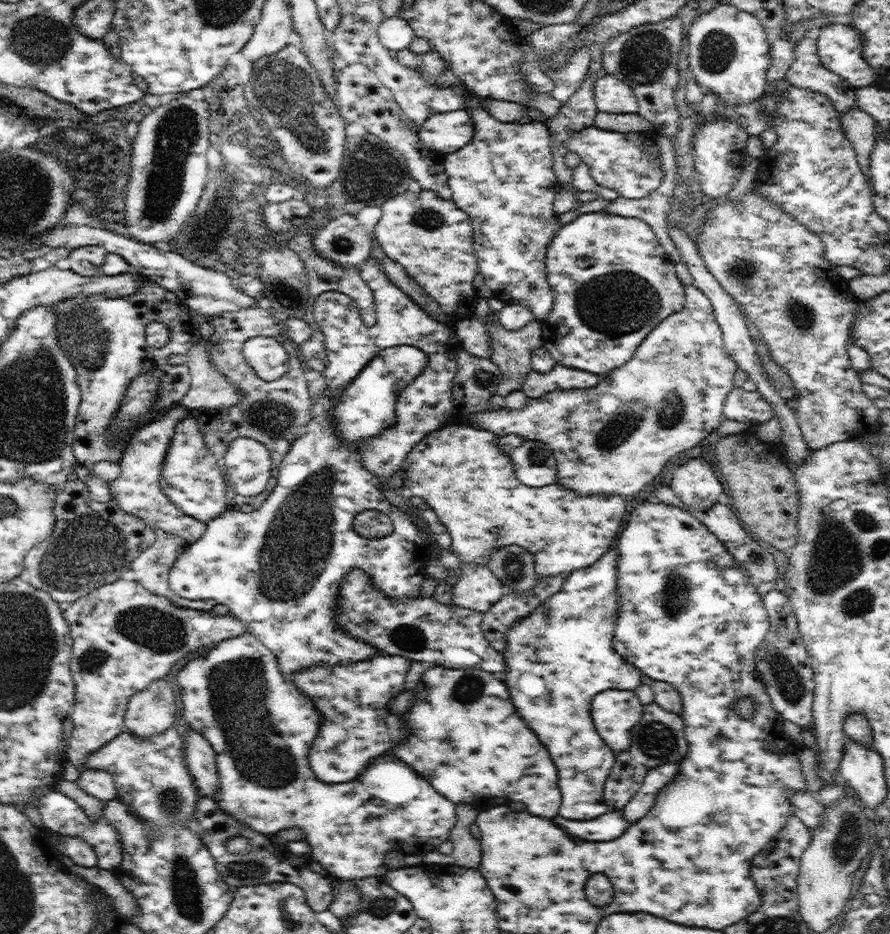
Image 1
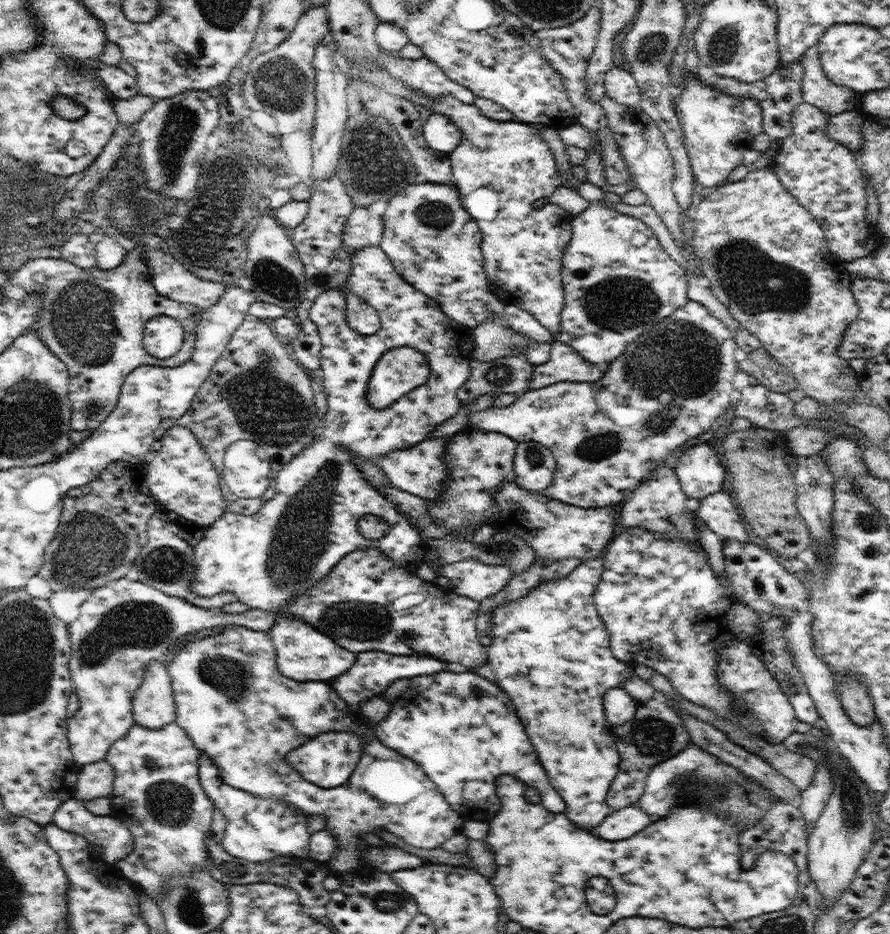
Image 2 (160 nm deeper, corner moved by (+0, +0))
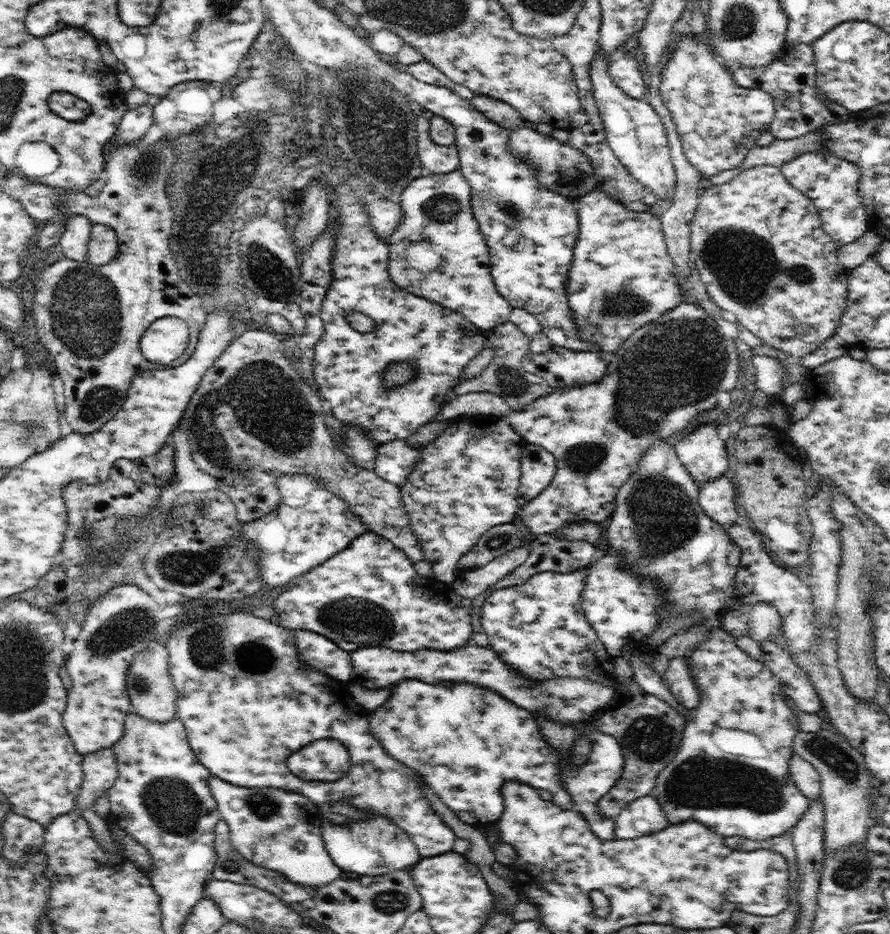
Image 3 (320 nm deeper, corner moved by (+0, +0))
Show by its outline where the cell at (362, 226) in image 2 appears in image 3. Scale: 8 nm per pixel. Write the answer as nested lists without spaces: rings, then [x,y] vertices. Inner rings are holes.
[[[377,197],[366,206],[366,212],[369,214],[369,223],[376,236],[383,241],[387,240],[402,220],[402,208],[390,200],[384,200]]]

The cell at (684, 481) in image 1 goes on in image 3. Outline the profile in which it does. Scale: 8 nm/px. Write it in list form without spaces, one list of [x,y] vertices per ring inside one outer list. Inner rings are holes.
[[[706,422],[682,437],[675,451],[686,470],[701,487],[705,482],[727,472],[728,452],[724,440],[718,437],[718,423]]]

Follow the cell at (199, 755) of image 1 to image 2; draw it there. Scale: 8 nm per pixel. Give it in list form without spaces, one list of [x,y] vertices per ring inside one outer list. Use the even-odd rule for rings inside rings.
[[[201,752],[198,764],[202,789],[212,799],[215,808],[226,817],[223,847],[228,854],[250,862],[268,862],[282,854],[309,858],[311,834],[306,820],[309,821],[310,816],[281,800],[262,798],[228,786],[222,781],[218,767],[205,752]]]

